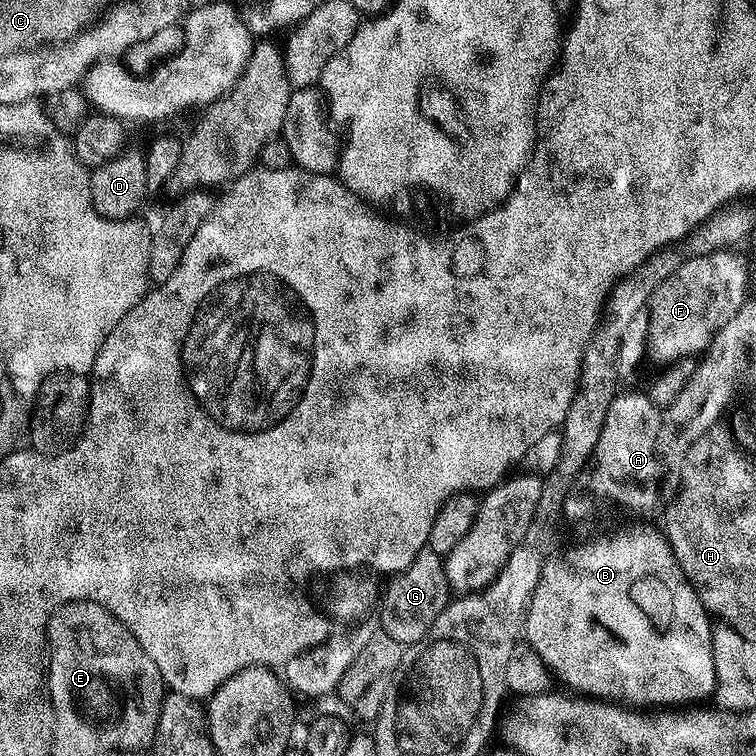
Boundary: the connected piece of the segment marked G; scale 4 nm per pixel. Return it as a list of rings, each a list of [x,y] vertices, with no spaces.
[[[426,547],[420,551],[418,558],[414,558],[414,562],[410,562],[408,569],[395,573],[389,579],[392,581],[389,582],[388,589],[385,587],[379,597],[378,615],[380,614],[379,627],[390,634],[390,638],[405,646],[419,644],[430,630],[434,618],[442,614],[450,599],[444,562],[445,557],[439,556],[433,548]]]

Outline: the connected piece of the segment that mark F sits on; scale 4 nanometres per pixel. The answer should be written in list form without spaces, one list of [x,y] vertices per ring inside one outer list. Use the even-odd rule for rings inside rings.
[[[723,248],[710,254],[688,256],[648,300],[646,315],[651,351],[664,360],[660,362],[675,362],[703,353],[716,332],[738,314],[749,296],[748,260],[740,250]]]

